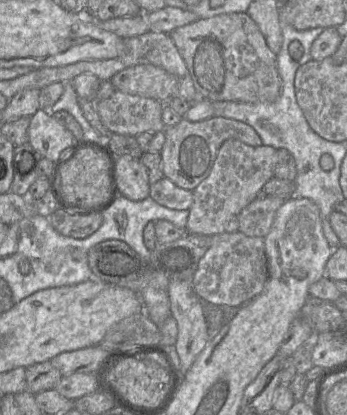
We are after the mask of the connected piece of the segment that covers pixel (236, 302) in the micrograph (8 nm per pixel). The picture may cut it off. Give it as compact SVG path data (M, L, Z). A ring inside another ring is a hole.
M239 231L211 237L211 245L191 278L193 289L204 303L240 307L260 294L268 279L264 238L247 236Z

